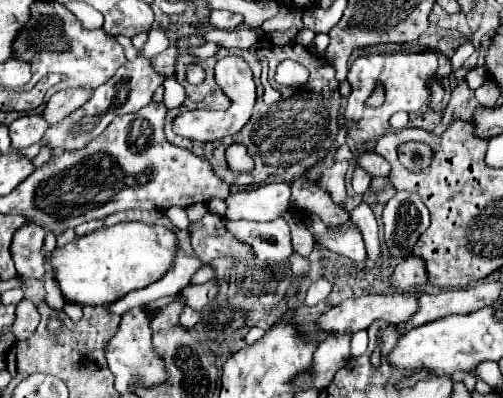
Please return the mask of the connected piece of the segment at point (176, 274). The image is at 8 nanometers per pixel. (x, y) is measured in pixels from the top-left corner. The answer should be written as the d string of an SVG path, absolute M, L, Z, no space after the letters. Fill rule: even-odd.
M183 250L177 252L175 256L175 264L173 268L157 282L149 284L147 288L141 288L141 290L133 290L129 294L125 294L123 298L111 302L111 304L105 304L105 310L111 312L111 314L119 314L123 316L129 308L135 308L135 306L141 306L149 300L159 300L159 298L165 298L165 296L175 296L181 292L181 288L185 288L191 280L191 276L201 268L201 260L199 258L189 258L185 256Z

